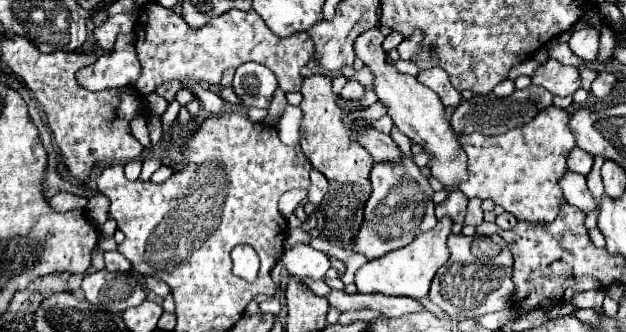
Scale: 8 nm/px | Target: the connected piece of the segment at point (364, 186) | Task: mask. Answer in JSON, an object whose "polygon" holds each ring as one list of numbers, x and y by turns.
{"polygon":[[312,74,308,78,304,78,302,84,302,102,300,108,304,112,302,118,302,126,300,126,300,144,302,144,302,152,306,154,306,158,312,162,312,166,316,170,320,170,328,182,330,182,330,190,324,196,322,204,318,206,318,210,322,212,326,226,324,226,324,236,334,238,334,240,344,240,344,238,352,238,362,222,362,210,364,204,370,196,370,168,374,164,374,160,370,158,370,152,364,146,358,146,358,142,354,142,354,138,350,138,350,134,354,134,354,130,362,130,366,126,356,126,352,122,344,122,342,118,348,114,348,110,344,110,338,104,338,94,332,92,332,76,328,74]]}

